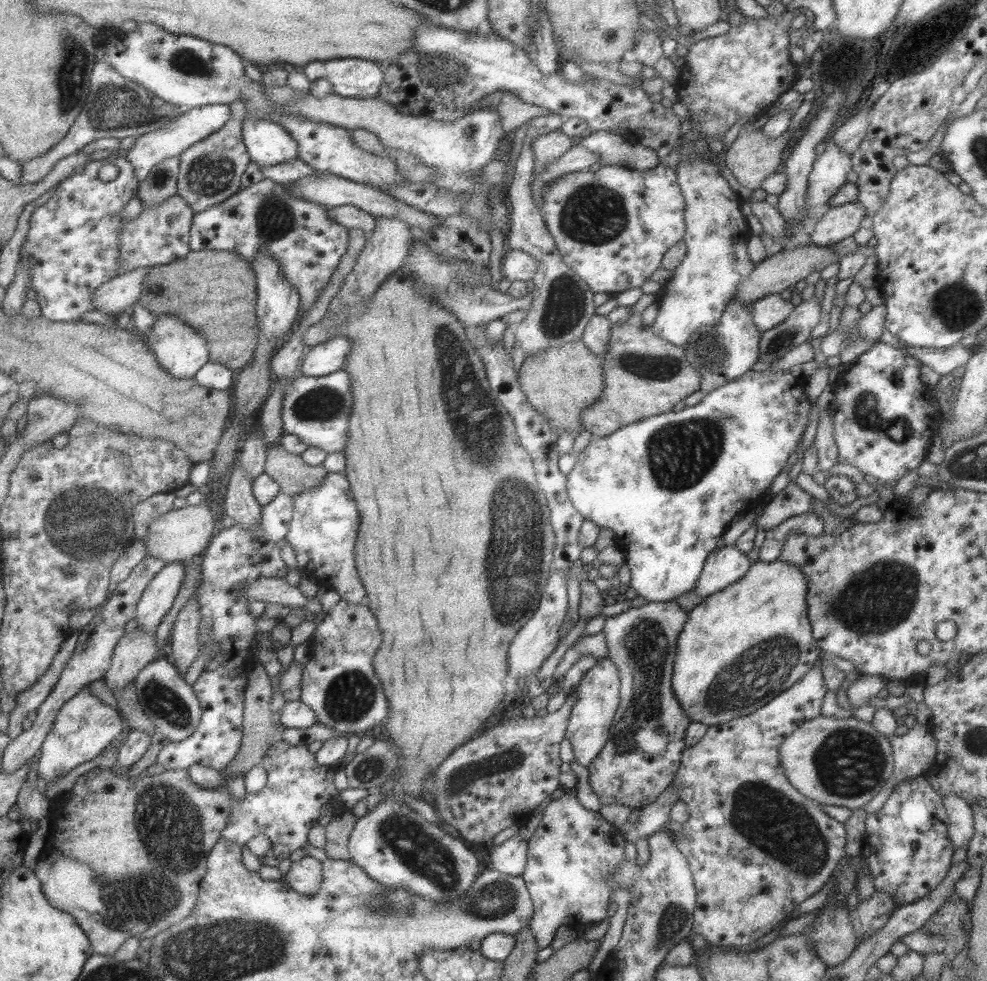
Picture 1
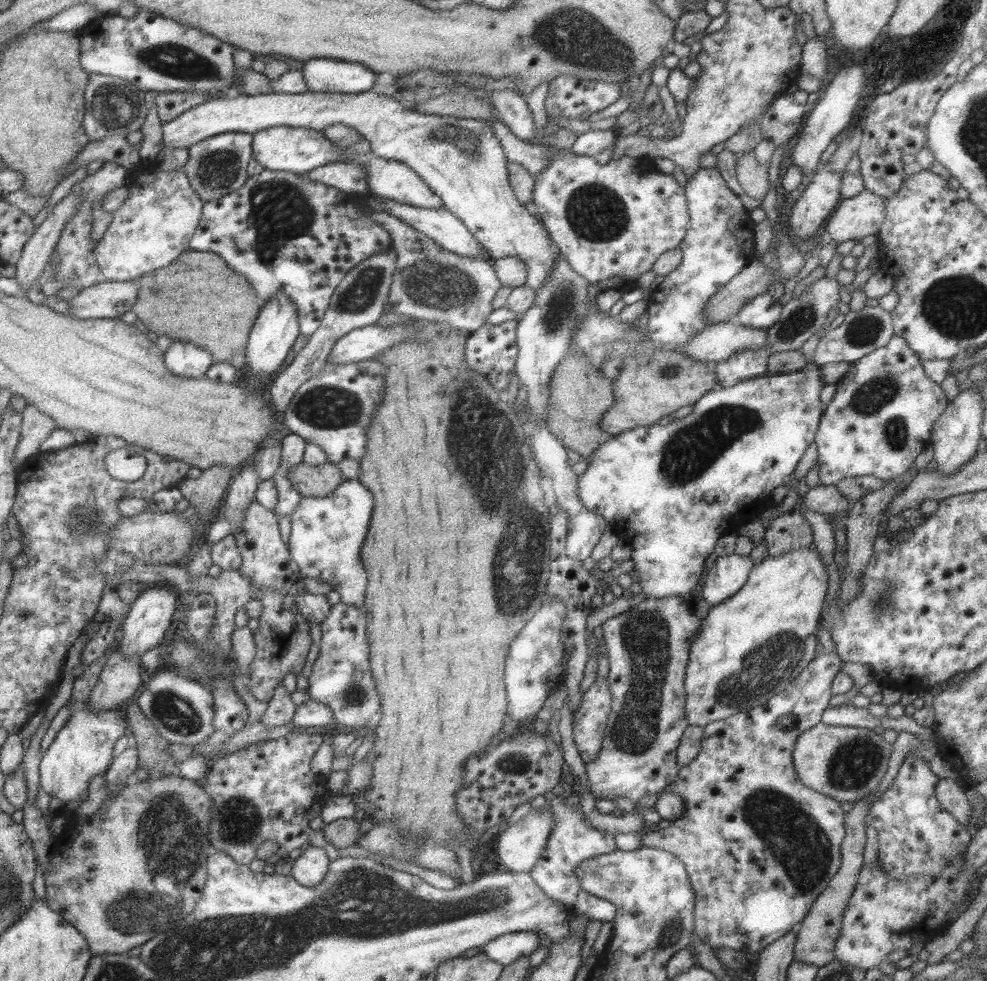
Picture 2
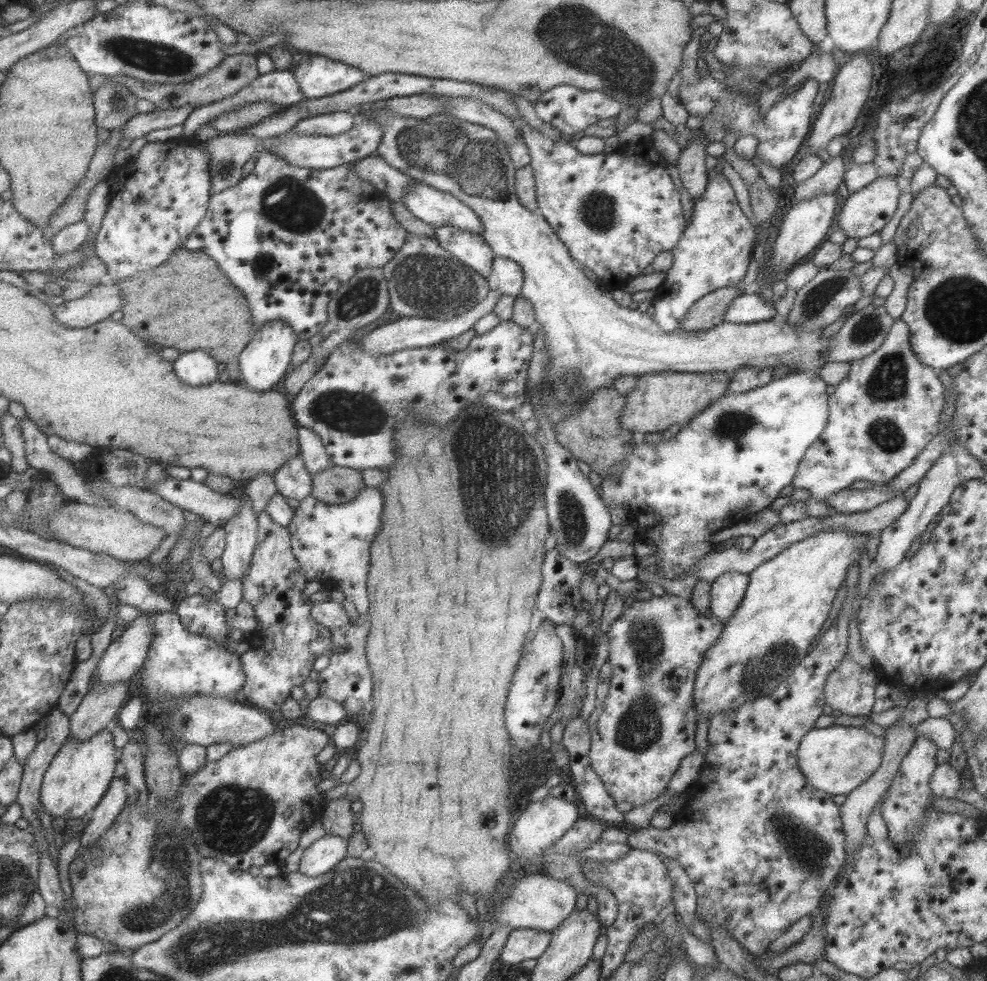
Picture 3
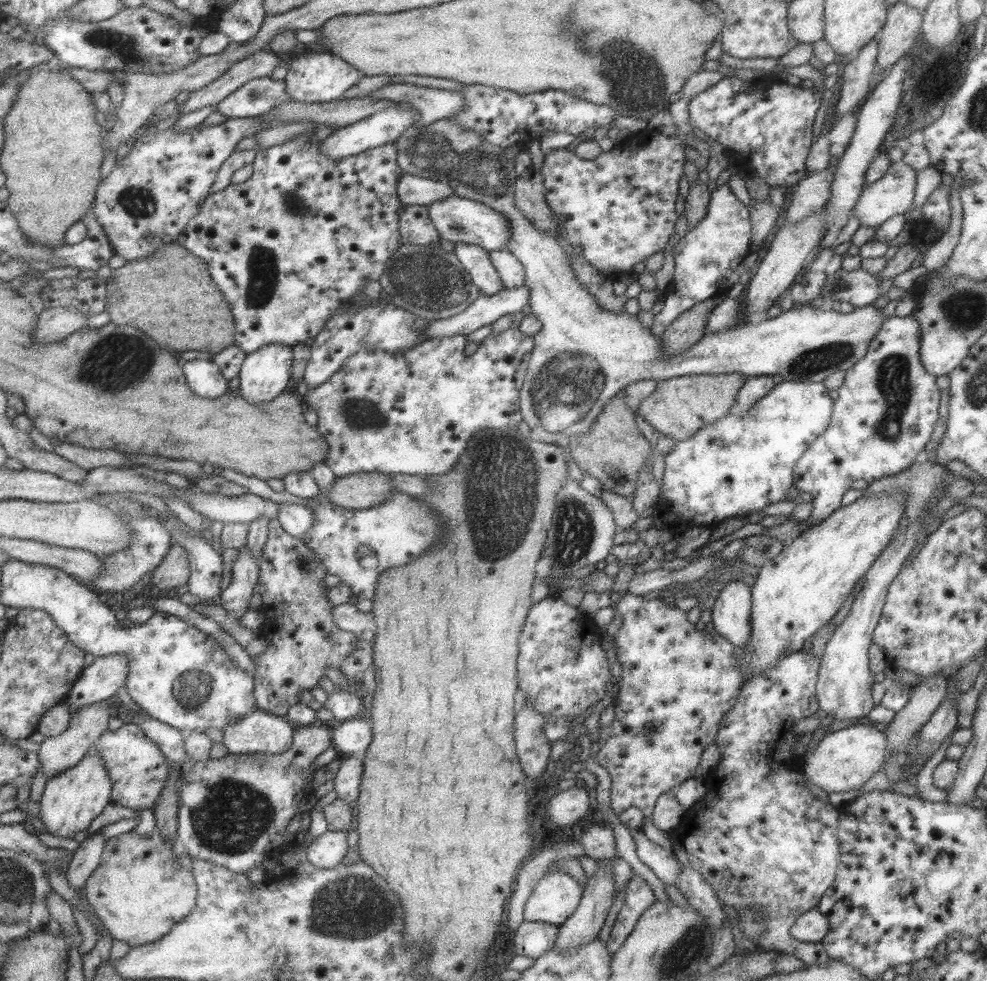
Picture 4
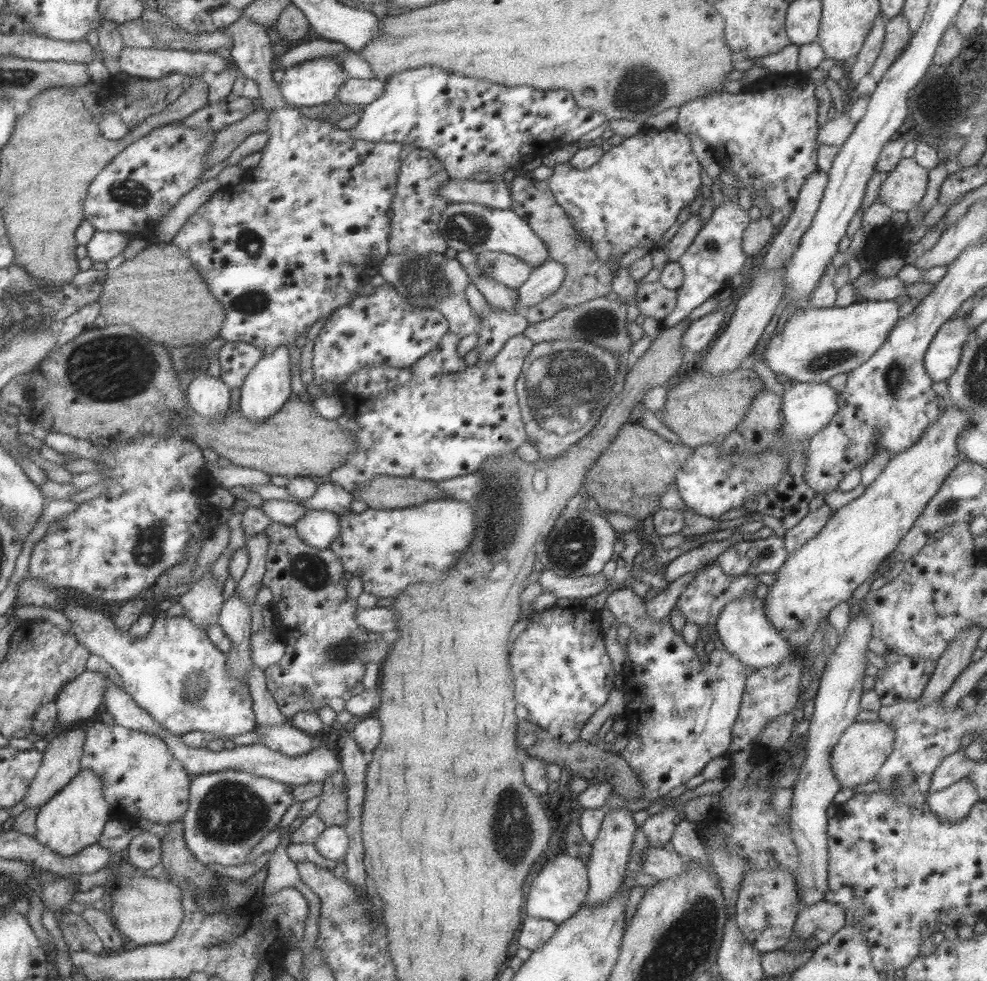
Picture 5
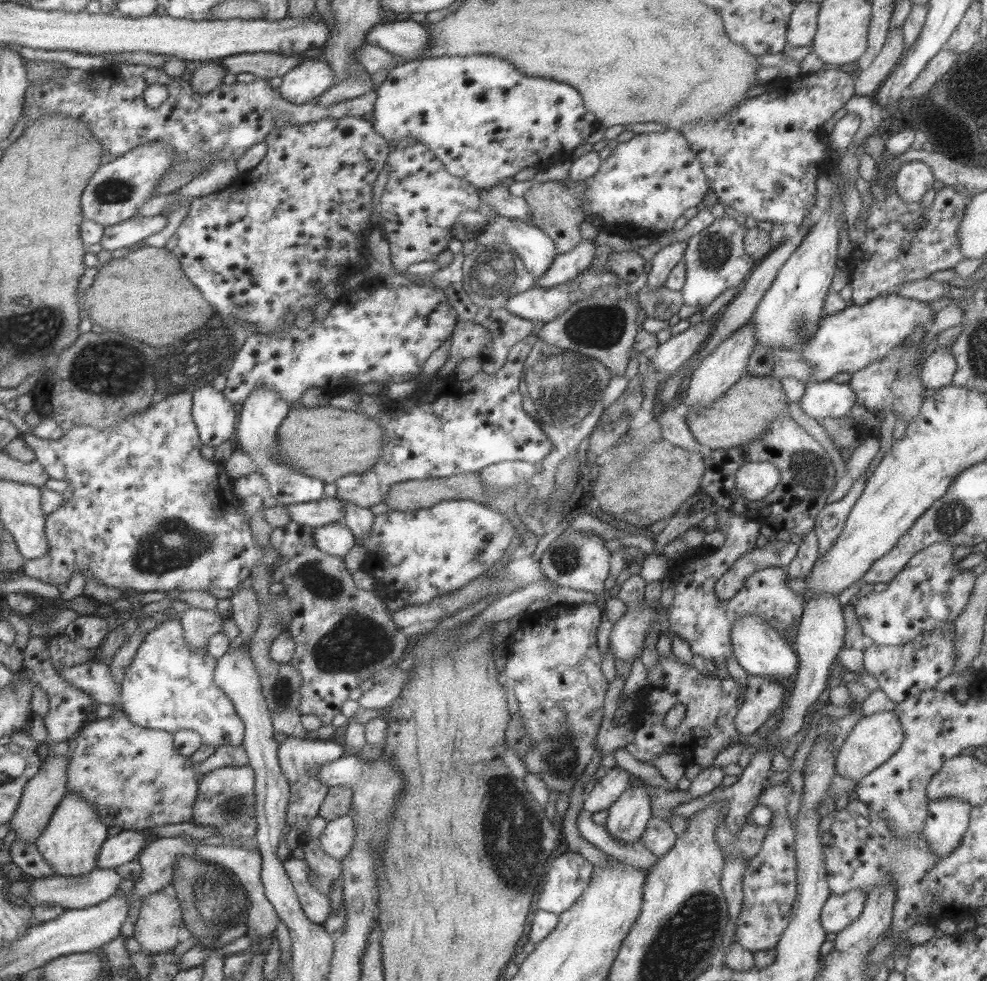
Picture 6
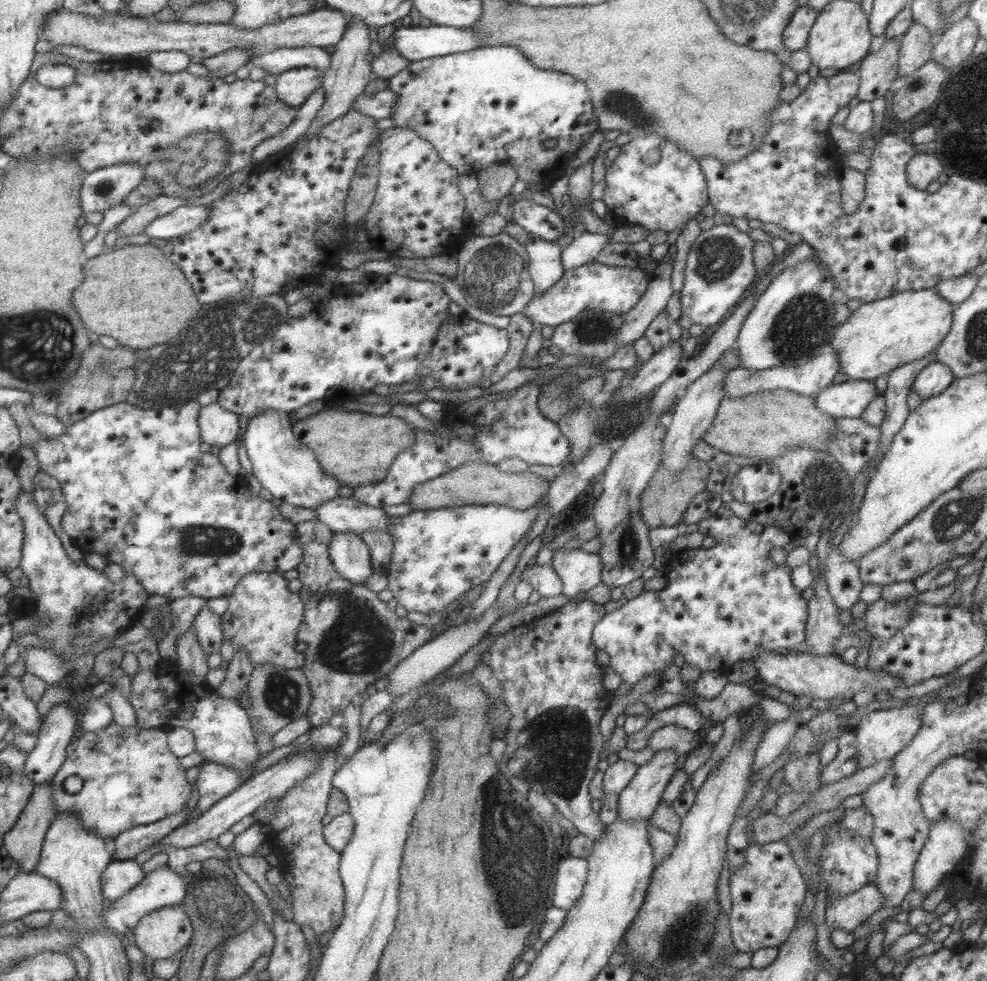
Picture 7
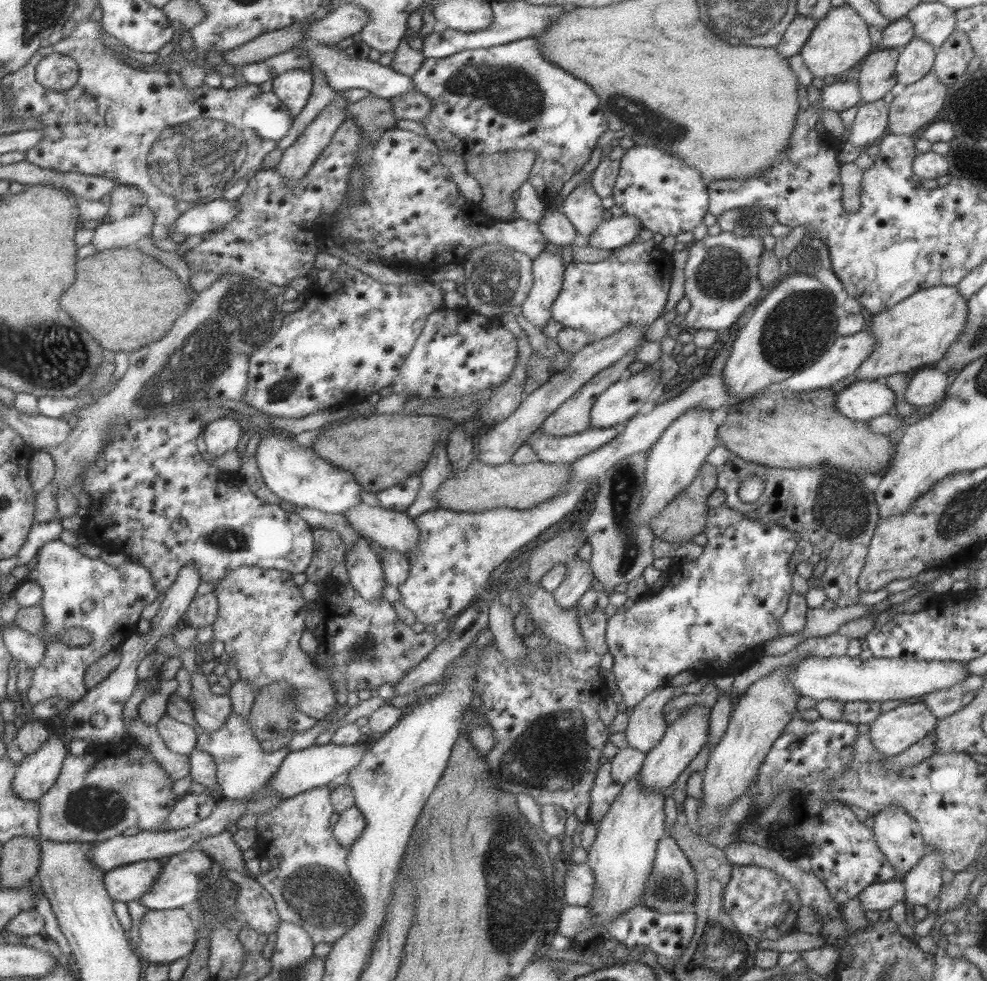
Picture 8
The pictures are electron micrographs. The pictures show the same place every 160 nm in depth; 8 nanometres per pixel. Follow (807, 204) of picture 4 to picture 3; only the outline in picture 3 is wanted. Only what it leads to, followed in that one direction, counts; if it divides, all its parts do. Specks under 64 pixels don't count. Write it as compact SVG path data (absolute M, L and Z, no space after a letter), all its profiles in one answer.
M840 156L830 157L829 162L823 162L822 166L805 181L795 185L794 200L807 200L819 193L832 193L841 184L847 165Z

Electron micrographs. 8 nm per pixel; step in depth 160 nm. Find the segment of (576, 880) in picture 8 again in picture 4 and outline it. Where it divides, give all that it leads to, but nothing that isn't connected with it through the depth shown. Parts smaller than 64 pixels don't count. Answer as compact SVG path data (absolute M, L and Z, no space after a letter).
M551 868L545 872L524 905L523 921L561 925L579 905L582 888L567 874Z

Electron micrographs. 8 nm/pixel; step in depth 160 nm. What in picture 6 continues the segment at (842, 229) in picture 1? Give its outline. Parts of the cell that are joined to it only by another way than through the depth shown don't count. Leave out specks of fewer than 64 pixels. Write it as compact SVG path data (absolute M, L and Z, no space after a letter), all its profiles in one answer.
M910 160L900 165L894 178L894 192L903 202L917 202L933 184L933 173L927 164Z

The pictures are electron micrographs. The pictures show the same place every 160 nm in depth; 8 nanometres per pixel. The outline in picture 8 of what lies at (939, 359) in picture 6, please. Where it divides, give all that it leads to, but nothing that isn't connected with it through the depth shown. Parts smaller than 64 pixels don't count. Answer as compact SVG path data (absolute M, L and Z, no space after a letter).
M936 366L933 368L923 368L913 374L913 377L905 388L905 402L916 409L927 405L939 403L945 395L947 388L947 376Z

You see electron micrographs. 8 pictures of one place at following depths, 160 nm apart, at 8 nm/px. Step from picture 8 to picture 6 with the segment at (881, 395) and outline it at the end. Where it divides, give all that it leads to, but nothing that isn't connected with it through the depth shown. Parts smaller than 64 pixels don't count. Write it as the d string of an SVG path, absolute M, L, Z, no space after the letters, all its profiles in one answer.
M811 381L805 384L805 392L799 400L803 415L814 418L843 418L849 414L855 401L855 393L849 384L832 381Z

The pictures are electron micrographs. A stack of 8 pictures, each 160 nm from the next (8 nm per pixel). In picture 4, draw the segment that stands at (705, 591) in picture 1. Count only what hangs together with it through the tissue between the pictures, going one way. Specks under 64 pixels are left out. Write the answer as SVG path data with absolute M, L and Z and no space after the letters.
M750 581L724 584L711 606L714 631L734 648L747 644L750 631Z

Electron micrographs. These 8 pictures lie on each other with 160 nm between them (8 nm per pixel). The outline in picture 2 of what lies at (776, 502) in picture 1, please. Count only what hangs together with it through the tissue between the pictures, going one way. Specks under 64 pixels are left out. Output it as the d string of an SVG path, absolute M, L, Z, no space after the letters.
M817 485L805 491L801 498L801 512L811 511L829 516L846 512L848 514L851 503L843 499L835 485Z

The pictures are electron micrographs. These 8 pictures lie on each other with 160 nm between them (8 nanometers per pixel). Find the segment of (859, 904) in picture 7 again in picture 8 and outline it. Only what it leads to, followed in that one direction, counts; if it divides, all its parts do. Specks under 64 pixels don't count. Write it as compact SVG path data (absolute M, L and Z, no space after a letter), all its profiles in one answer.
M882 881L871 884L868 888L861 890L857 895L857 900L861 909L865 911L889 911L892 906L902 902L904 896L903 882Z

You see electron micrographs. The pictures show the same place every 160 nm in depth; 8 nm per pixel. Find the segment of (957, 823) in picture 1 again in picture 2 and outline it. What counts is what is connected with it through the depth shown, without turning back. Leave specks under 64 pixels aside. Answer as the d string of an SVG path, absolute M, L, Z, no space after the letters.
M938 779L935 785L935 796L941 806L961 825L969 826L971 805L965 799L964 789L951 779Z

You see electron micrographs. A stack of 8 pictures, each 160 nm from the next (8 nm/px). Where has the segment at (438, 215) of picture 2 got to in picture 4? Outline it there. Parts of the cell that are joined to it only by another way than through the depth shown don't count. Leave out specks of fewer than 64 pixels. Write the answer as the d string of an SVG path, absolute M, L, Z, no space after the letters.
M455 243L452 252L481 294L492 295L504 288L488 252L480 246Z

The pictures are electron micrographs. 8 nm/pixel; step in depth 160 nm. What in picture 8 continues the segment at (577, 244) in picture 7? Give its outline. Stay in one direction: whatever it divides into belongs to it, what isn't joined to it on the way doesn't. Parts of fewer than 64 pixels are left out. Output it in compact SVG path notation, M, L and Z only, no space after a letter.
M630 214L605 219L587 238L587 244L596 249L611 250L629 244L630 240L641 229L640 222Z

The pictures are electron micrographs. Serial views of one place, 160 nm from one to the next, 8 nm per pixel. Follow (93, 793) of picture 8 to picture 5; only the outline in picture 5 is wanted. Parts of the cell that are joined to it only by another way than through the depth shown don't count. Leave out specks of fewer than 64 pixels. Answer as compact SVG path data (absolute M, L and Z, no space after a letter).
M95 722L86 728L80 768L93 771L101 779L103 796L111 810L109 818L130 823L145 818L165 825L173 819L181 820L187 808L191 775L153 734Z

